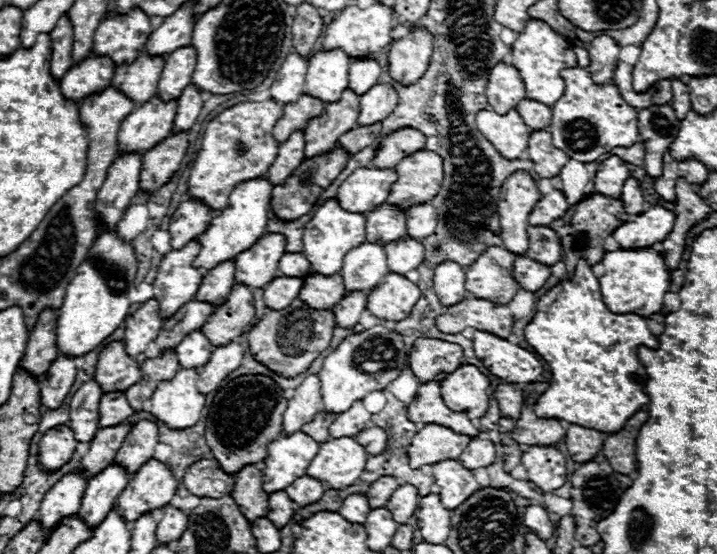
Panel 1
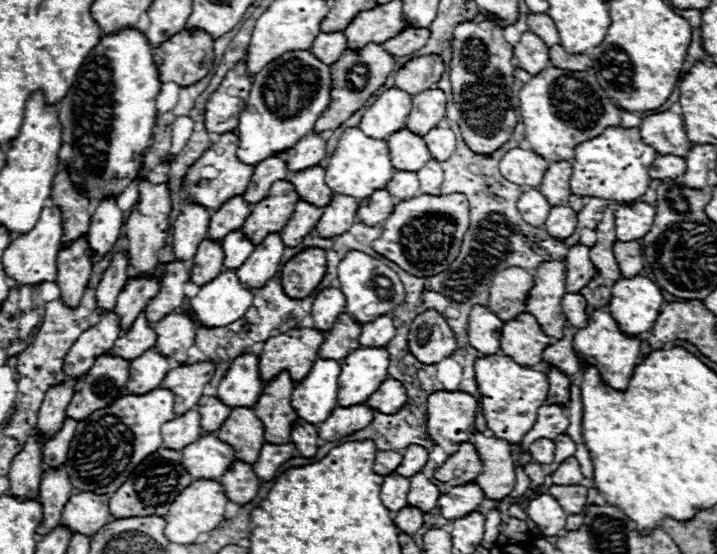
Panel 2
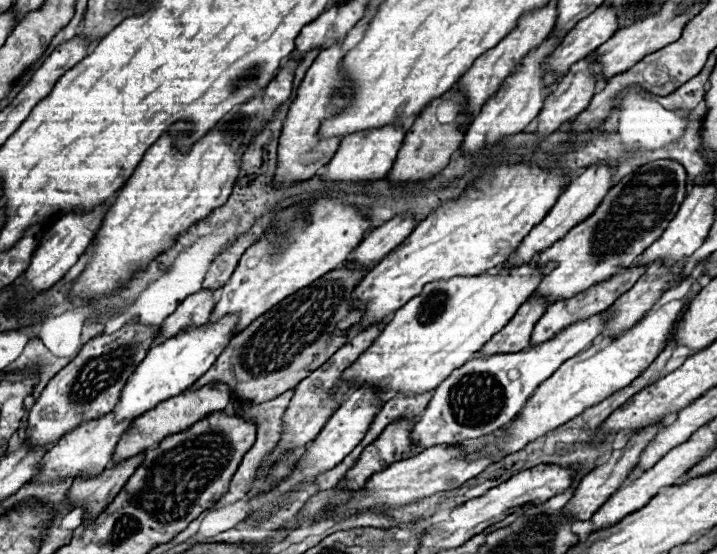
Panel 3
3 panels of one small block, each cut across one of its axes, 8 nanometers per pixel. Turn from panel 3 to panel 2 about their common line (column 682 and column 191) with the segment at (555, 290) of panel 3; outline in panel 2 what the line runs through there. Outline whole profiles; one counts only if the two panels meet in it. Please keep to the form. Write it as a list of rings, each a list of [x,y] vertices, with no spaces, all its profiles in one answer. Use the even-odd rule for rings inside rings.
[[[226,132],[222,134],[220,142],[212,144],[202,158],[198,160],[198,164],[194,164],[184,178],[184,188],[188,190],[188,200],[198,202],[206,208],[216,210],[218,206],[222,206],[222,202],[230,200],[230,196],[240,196],[246,192],[246,186],[250,182],[250,176],[254,174],[254,166],[244,164],[238,160],[236,156],[238,152],[238,134],[236,132]]]

